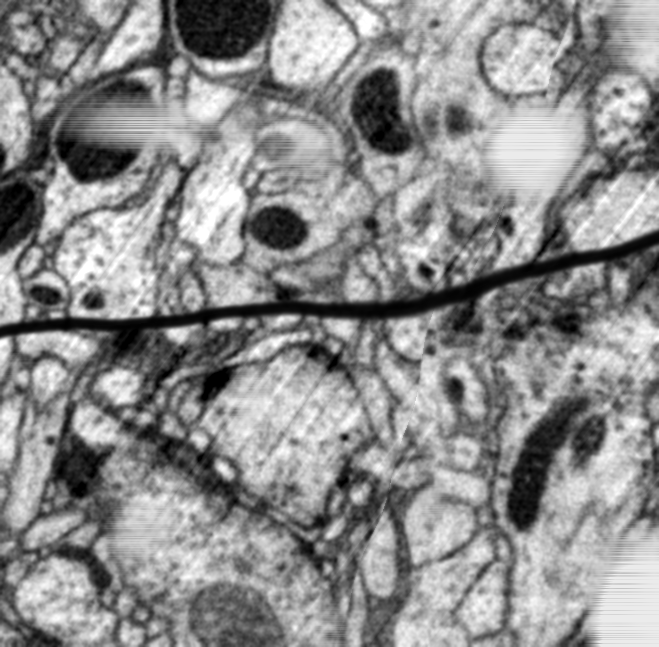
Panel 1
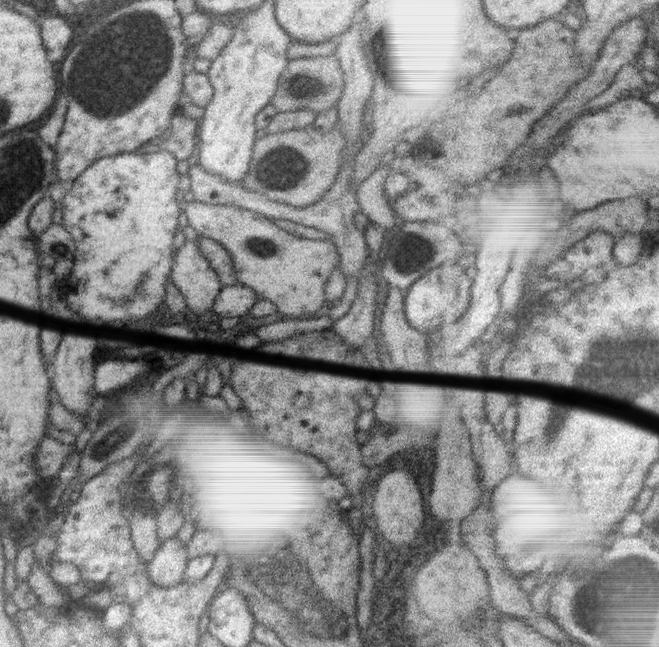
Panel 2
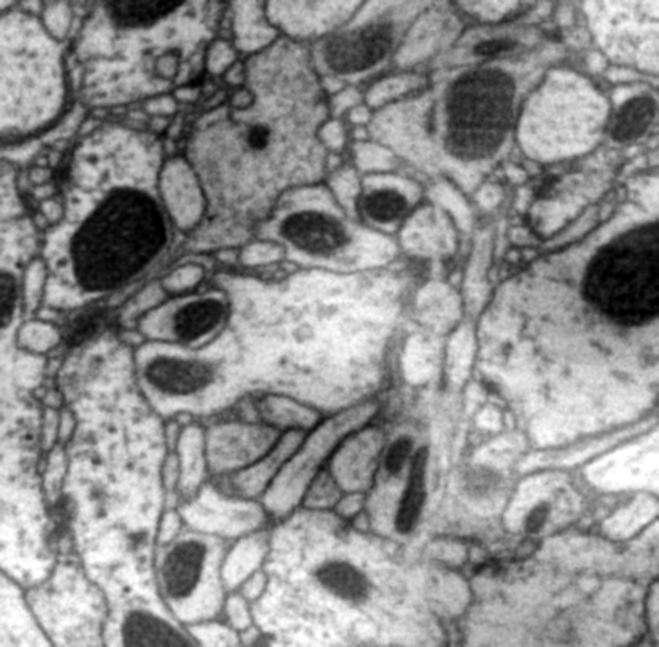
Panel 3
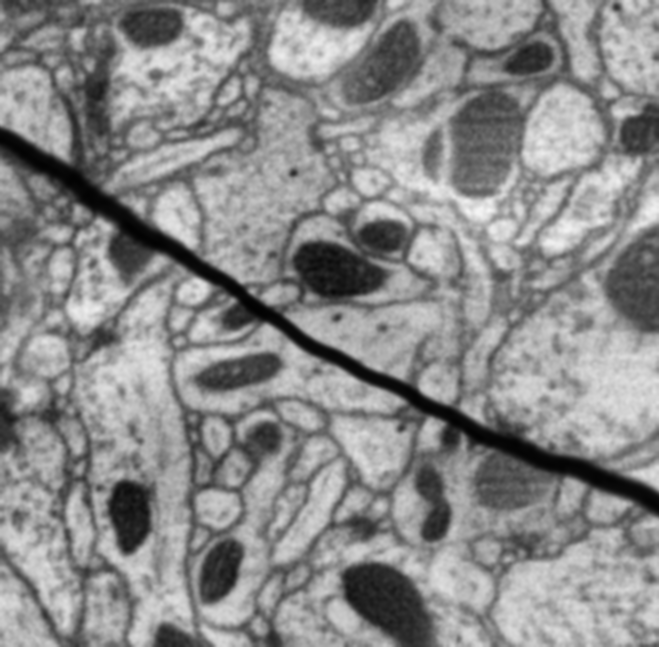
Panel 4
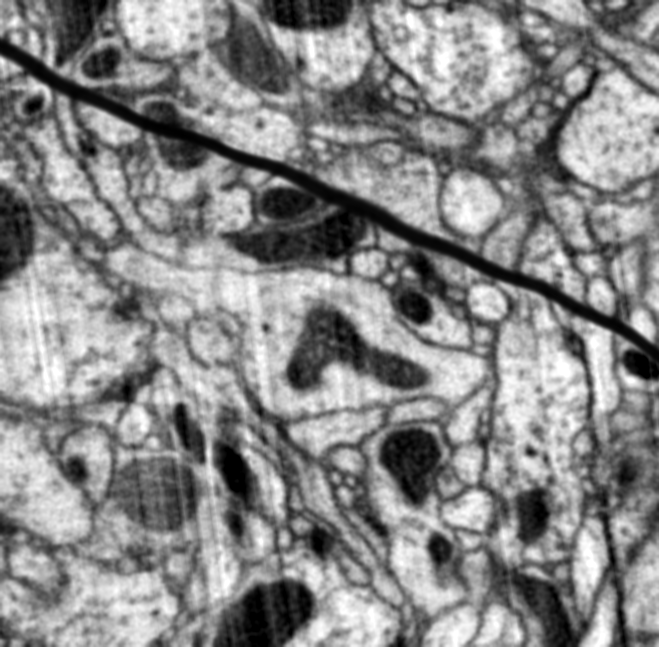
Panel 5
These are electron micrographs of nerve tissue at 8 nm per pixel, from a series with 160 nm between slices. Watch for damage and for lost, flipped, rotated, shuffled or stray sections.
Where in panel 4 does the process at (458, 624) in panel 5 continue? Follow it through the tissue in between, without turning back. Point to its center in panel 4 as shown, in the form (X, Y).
(236, 645)

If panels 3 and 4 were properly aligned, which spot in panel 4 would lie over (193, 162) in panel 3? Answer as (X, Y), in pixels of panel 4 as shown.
(196, 203)

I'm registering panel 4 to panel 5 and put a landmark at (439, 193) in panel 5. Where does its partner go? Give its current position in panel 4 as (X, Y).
(200, 192)

